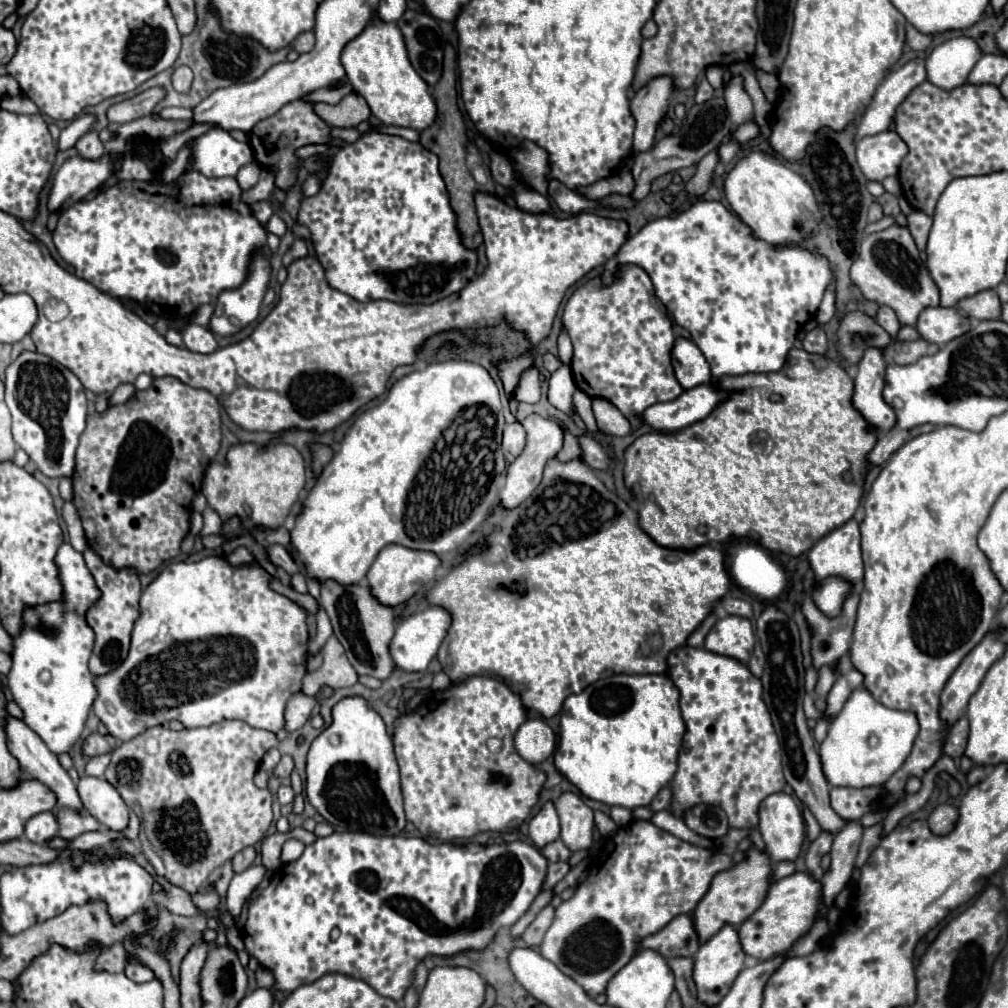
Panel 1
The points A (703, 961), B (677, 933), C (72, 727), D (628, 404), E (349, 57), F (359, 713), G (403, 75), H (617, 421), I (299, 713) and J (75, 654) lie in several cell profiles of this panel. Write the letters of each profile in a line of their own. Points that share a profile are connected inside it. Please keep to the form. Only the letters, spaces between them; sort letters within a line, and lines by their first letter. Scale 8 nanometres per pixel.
A
B
C J
D
E G
F
H
I

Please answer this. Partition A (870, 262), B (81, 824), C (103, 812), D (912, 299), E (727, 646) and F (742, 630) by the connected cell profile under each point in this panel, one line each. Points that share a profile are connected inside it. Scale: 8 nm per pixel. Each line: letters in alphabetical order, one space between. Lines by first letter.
A D
B
C
E F

